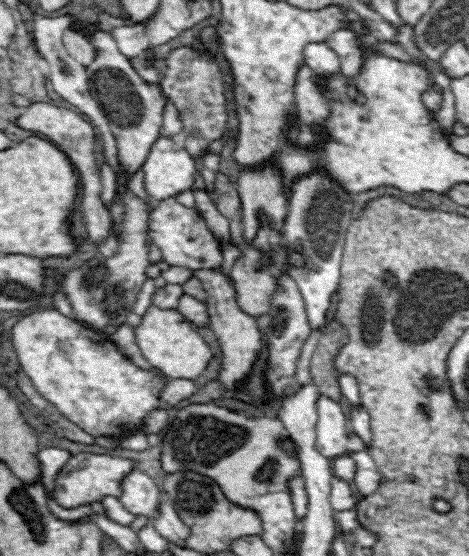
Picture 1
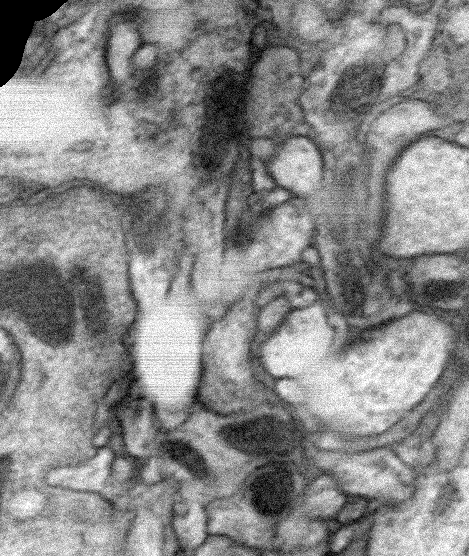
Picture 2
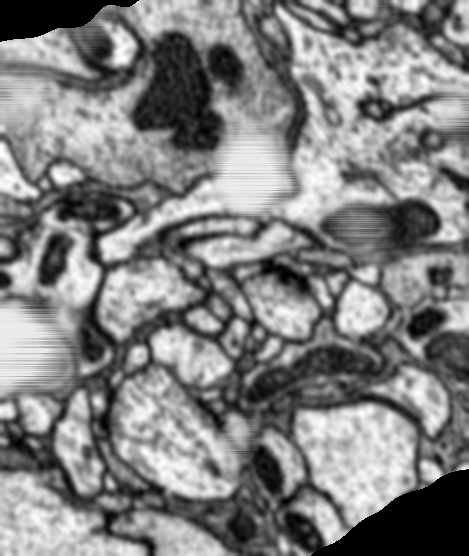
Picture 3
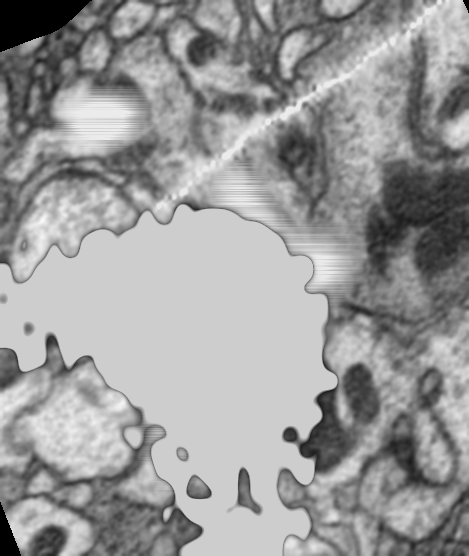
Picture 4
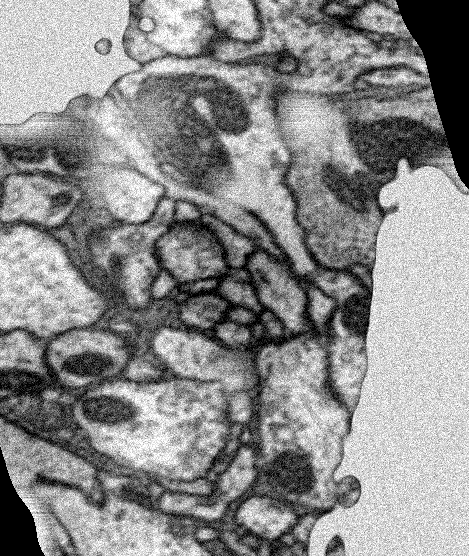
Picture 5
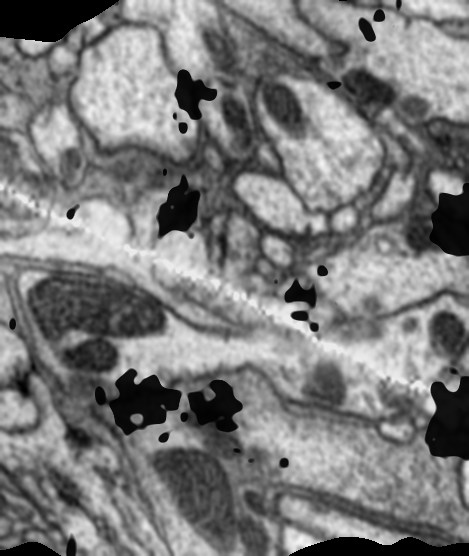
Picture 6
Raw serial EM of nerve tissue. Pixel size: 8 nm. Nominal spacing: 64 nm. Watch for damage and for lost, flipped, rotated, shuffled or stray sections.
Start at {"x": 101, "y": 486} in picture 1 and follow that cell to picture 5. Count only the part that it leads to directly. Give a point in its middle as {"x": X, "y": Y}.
{"x": 231, "y": 485}

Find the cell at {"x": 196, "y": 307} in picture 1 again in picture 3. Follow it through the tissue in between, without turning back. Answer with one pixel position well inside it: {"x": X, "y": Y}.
{"x": 202, "y": 321}

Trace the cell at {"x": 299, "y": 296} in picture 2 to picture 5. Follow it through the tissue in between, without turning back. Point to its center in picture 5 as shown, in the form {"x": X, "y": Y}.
{"x": 204, "y": 312}

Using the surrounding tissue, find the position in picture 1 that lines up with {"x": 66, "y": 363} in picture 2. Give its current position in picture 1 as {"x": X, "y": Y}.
{"x": 402, "y": 363}

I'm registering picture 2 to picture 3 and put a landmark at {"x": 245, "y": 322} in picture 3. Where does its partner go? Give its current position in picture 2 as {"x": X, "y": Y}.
{"x": 280, "y": 278}

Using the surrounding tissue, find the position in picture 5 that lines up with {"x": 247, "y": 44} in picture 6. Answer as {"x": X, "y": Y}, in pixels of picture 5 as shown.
{"x": 42, "y": 406}

